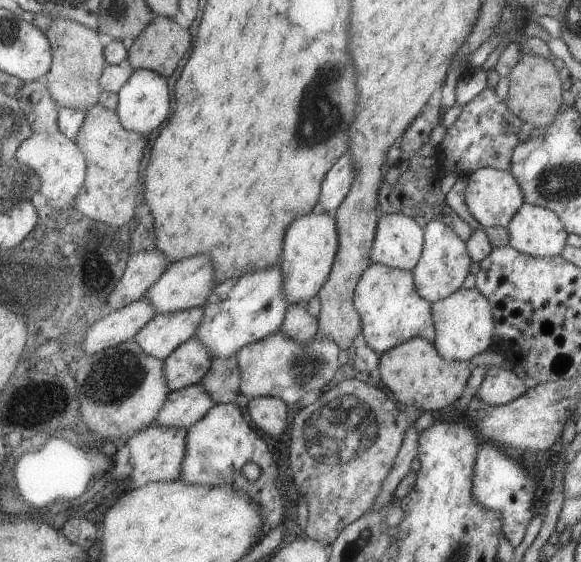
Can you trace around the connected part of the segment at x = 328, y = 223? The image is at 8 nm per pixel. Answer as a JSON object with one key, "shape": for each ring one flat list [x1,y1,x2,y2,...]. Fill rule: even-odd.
{"shape":[[322,207,301,215,287,233,287,245,282,267,287,277,287,296,292,304,307,304,322,289,330,277,340,247,339,228,335,216]]}

